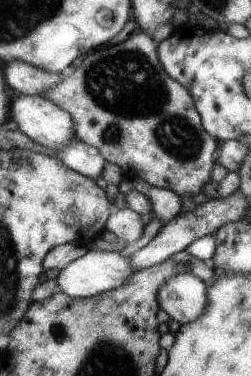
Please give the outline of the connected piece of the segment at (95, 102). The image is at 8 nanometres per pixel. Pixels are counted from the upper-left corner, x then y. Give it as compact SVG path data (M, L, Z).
M142 31L134 32L115 47L89 53L87 61L73 75L51 91L41 93L41 96L71 111L79 138L97 147L106 161L118 165L126 179L143 179L149 185L173 191L179 196L194 197L201 192L205 183L212 181L211 171L216 165L213 153L220 144L206 133L189 91L166 73L158 57L156 41Z

